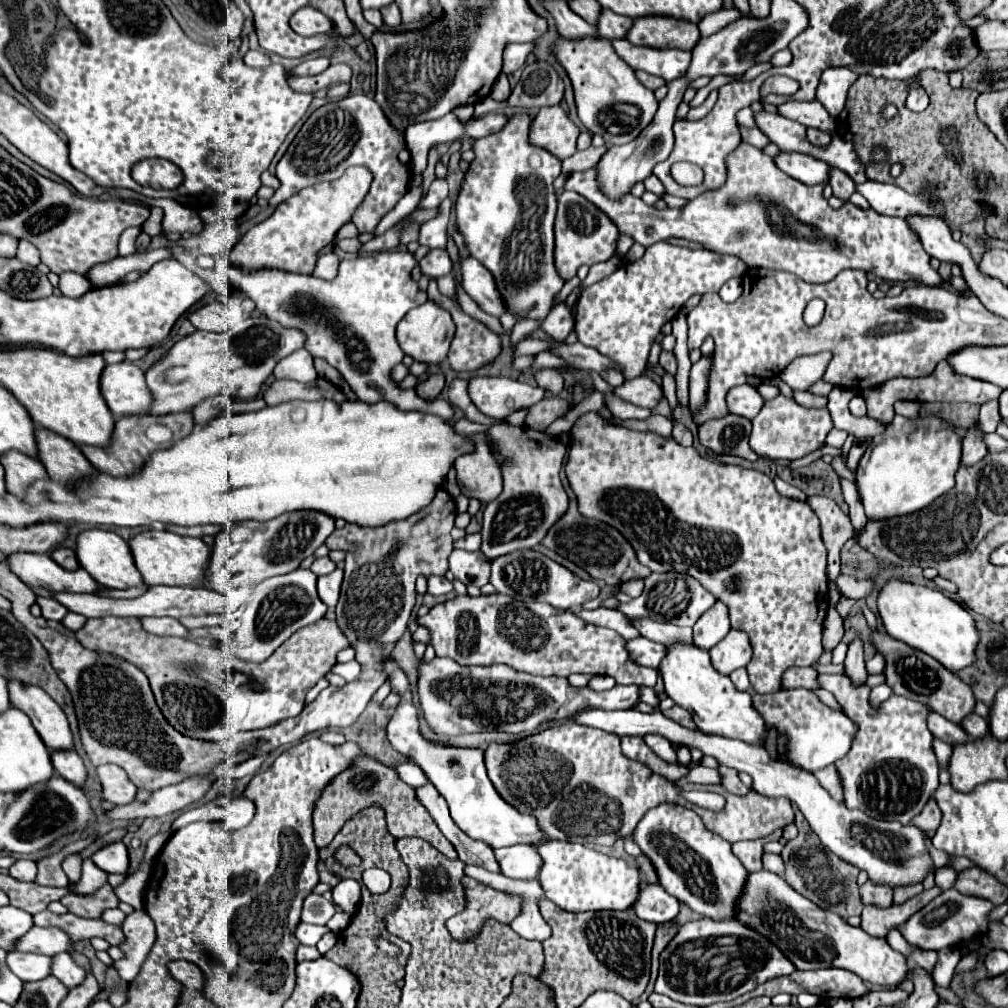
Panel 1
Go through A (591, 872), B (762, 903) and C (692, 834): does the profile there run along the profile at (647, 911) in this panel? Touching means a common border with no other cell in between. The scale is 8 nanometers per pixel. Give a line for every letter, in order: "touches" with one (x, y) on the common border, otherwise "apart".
A: touches (637, 896)
B: apart
C: touches (669, 894)

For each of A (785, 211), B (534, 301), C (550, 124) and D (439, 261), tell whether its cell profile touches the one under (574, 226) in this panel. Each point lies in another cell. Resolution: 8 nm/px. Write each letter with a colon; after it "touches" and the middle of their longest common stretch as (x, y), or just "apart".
A: touches (595, 206)
B: touches (553, 242)
C: apart
D: apart

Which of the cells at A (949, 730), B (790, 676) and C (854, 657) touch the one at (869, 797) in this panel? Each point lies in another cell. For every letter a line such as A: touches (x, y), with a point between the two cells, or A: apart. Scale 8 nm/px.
A: touches (928, 725)
B: touches (816, 679)
C: touches (853, 680)

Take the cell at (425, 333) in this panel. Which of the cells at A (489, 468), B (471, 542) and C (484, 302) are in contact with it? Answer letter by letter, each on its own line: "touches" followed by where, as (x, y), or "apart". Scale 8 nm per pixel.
A: apart
B: apart
C: apart

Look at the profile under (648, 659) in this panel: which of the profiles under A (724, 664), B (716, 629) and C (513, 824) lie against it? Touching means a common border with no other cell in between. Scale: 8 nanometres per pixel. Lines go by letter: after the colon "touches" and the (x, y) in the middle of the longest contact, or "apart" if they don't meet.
A: apart
B: apart
C: apart

